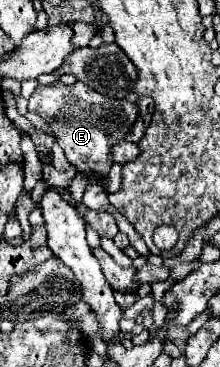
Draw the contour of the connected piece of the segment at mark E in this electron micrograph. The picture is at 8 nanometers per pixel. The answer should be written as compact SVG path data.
M84 82L76 84L50 84L36 88L28 102L28 110L40 114L52 128L58 146L64 150L68 162L84 172L108 174L112 166L112 146L124 140L124 132L132 126L132 120L138 116L138 106L128 100L112 100L88 88Z

